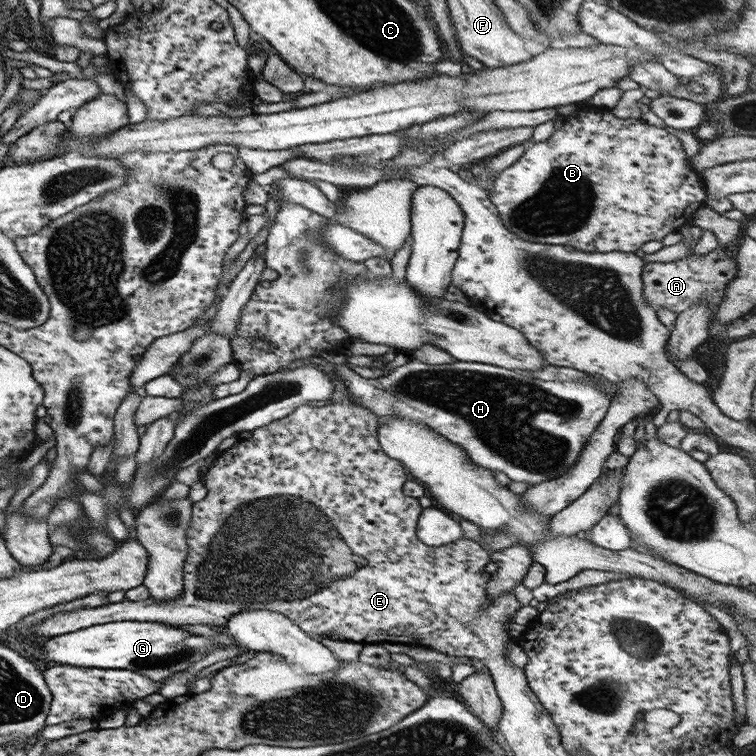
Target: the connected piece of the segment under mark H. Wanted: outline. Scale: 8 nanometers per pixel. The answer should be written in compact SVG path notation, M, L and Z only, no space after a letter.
M409 361L389 371L383 378L361 378L347 367L347 362L335 364L335 375L343 381L350 402L366 408L377 419L394 416L409 422L420 422L433 432L458 444L477 465L491 471L501 471L513 482L526 482L528 486L559 478L578 462L582 448L597 428L608 409L609 400L601 387L593 381L587 383L545 382L527 377L520 370L507 370L479 362L453 361L431 365Z

